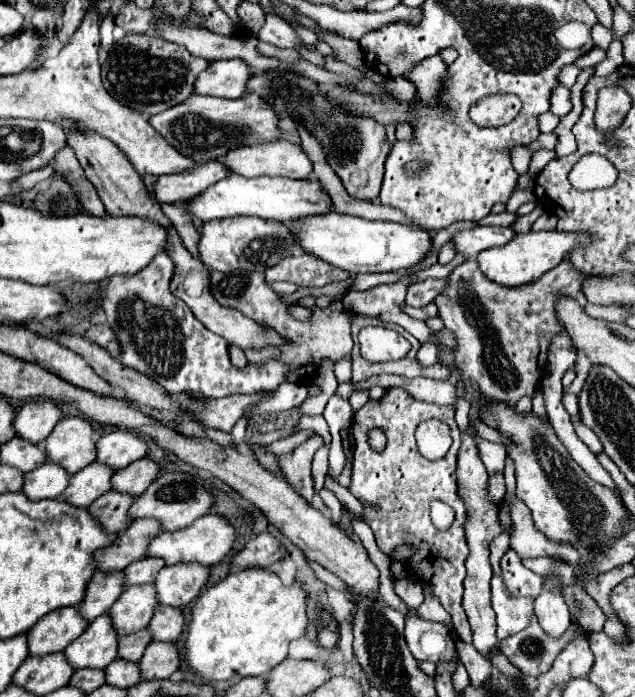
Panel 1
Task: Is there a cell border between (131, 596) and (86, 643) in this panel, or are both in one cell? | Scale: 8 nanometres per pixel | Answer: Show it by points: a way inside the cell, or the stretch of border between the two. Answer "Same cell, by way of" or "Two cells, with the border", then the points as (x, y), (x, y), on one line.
Two cells, with the border (107, 614), (110, 616), (112, 627), (117, 631), (117, 638), (119, 638)

